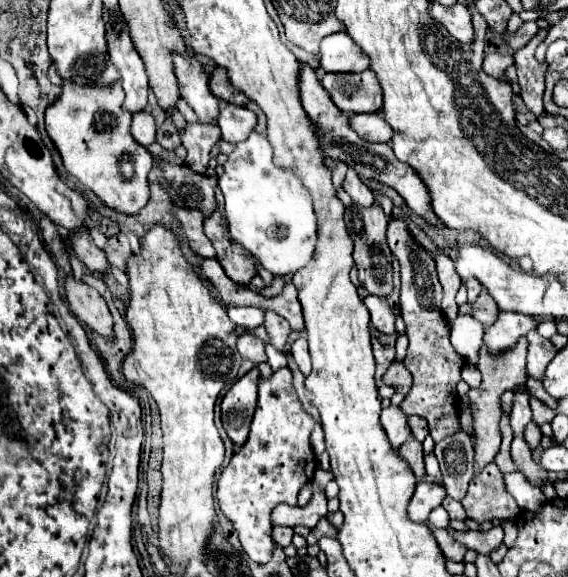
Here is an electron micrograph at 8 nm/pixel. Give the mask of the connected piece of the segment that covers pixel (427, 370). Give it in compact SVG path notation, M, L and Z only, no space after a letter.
M391 216L387 228L387 242L393 256L401 264L401 302L399 310L407 326L409 348L405 368L413 376L413 388L401 402L401 410L411 416L417 414L429 422L429 434L435 442L451 436L459 428L457 418L457 382L465 360L455 352L449 342L449 322L441 312L441 284L435 270L433 256L413 238L403 218Z

